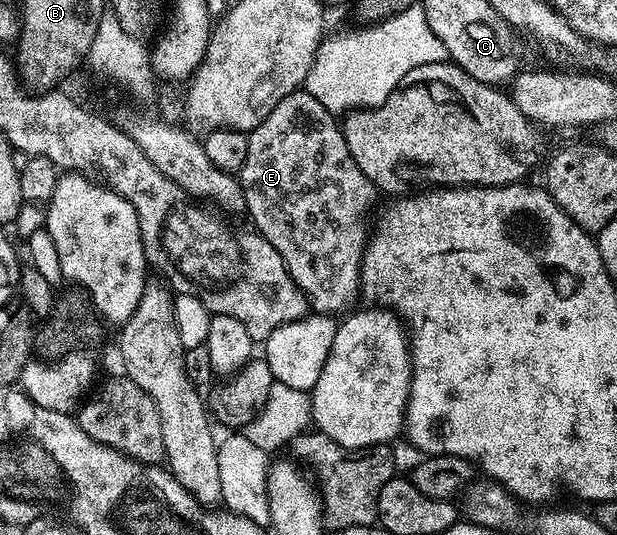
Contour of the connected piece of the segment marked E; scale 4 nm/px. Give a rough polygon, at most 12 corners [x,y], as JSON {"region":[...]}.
{"region":[[306,89],[249,131],[253,229],[315,314],[360,295],[376,191]]}

